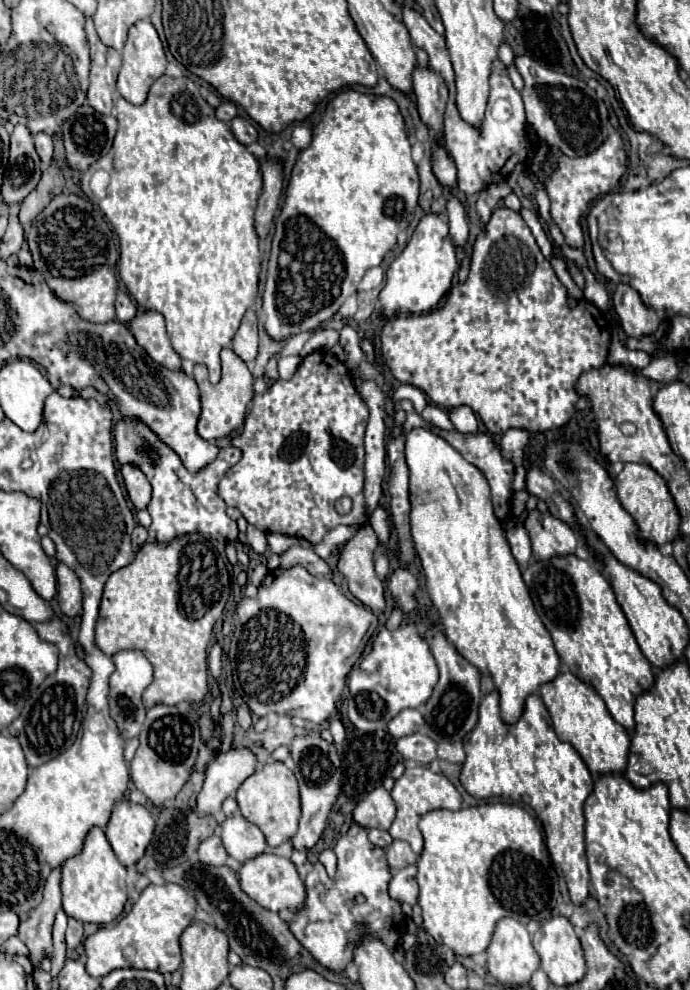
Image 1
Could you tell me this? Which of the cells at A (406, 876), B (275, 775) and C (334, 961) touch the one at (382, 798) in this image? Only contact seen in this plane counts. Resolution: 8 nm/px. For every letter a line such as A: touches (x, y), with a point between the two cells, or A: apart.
A: apart
B: apart
C: touches (360, 825)

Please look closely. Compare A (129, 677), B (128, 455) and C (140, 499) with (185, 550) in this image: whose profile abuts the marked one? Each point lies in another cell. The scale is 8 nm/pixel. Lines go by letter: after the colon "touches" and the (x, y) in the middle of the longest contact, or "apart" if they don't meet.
A: touches (151, 666)
B: touches (184, 535)
C: apart

